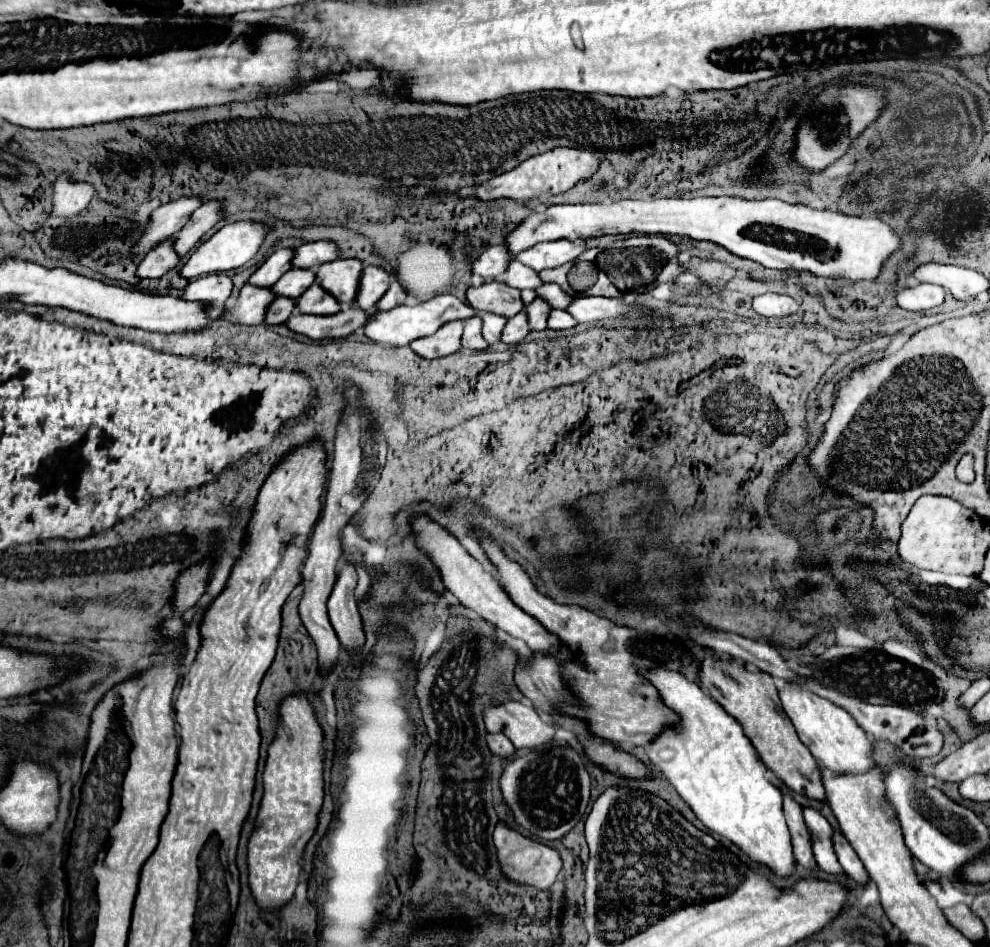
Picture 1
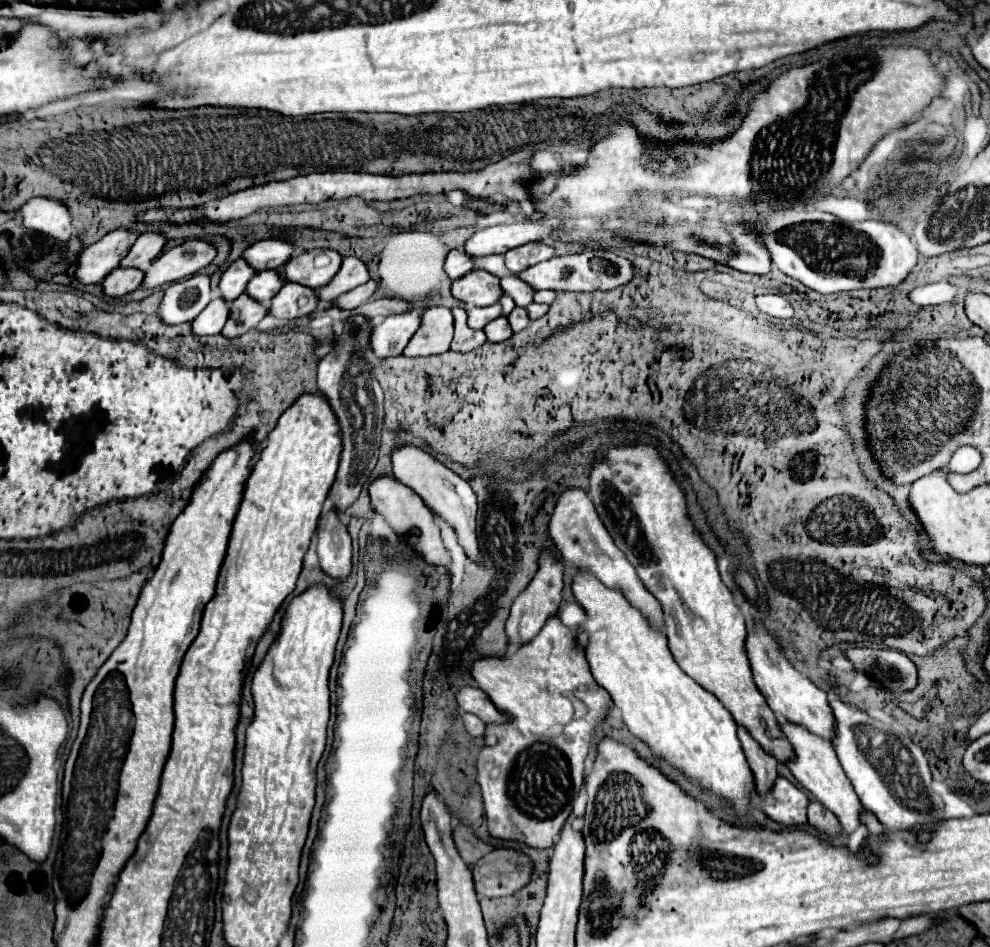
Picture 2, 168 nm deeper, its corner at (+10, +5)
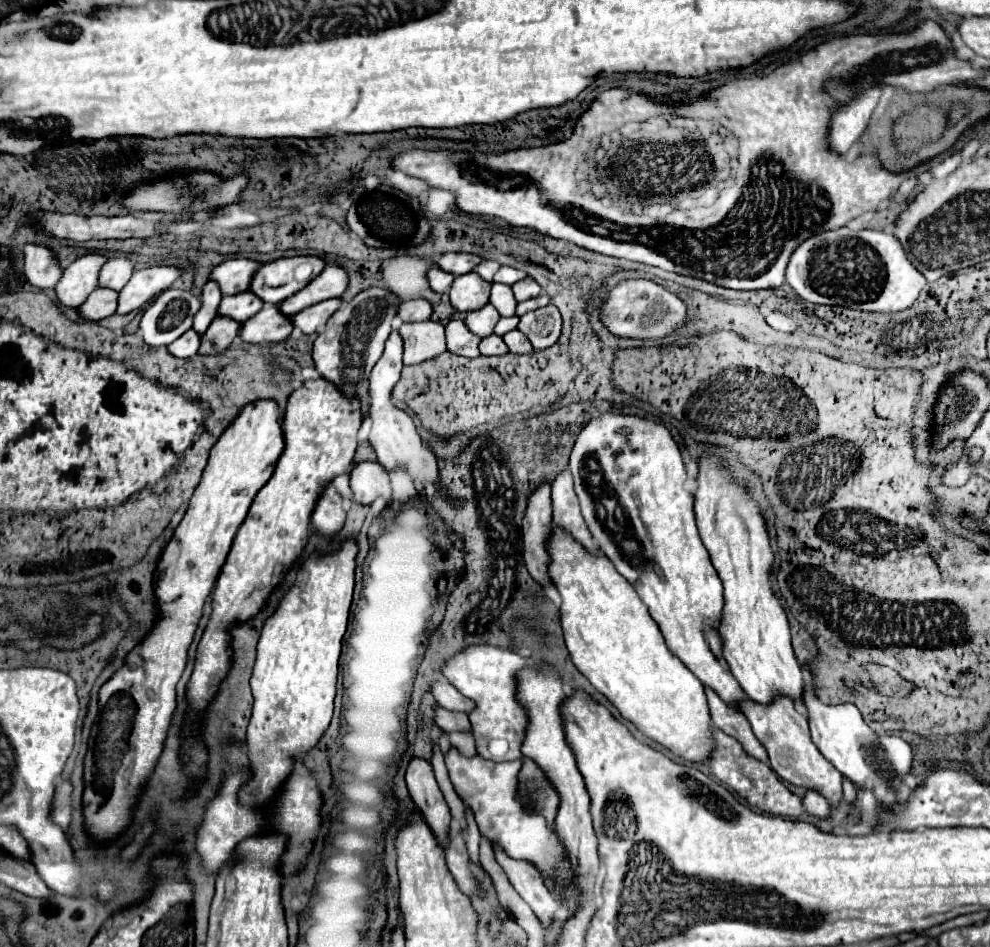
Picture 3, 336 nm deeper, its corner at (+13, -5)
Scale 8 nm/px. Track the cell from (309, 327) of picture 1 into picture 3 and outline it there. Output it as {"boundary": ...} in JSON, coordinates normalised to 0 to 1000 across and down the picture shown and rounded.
{"boundary":[[[411,317],[403,321],[401,334],[405,340],[427,340],[435,334],[435,321],[431,317]]]}

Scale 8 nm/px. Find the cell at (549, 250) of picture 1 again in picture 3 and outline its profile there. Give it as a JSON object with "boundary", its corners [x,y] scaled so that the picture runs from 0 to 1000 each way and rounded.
{"boundary":[[[506,281],[504,287],[500,289],[500,298],[506,298],[506,300],[520,300],[522,296],[528,296],[530,294],[530,287],[528,285],[522,285],[518,281]]]}

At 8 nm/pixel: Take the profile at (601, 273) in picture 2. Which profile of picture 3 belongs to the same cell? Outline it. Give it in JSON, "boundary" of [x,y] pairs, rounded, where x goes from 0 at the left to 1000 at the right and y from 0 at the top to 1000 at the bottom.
{"boundary":[[[534,291],[518,300],[518,310],[520,310],[520,315],[522,315],[524,319],[544,313],[544,308],[546,308],[546,303],[538,294],[534,294]]]}

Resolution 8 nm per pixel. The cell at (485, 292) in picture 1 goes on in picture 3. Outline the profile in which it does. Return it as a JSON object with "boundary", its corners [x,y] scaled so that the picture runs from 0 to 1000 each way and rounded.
{"boundary":[[[480,287],[462,291],[454,308],[456,323],[464,329],[486,327],[490,321],[494,321],[494,306],[496,306],[496,300],[490,298]]]}

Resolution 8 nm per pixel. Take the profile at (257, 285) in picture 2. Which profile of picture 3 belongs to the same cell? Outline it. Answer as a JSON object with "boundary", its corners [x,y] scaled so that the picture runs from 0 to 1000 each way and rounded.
{"boundary":[[[254,306],[245,308],[245,310],[235,310],[235,313],[225,313],[223,323],[221,323],[221,332],[223,334],[233,334],[239,340],[249,340],[254,334],[258,334],[264,325],[266,325],[266,317],[258,315],[258,310],[254,310]]]}

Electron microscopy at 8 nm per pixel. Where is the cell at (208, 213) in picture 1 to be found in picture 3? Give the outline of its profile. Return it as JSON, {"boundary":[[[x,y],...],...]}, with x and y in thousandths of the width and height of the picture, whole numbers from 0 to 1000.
{"boundary":[[[128,270],[110,272],[100,287],[100,302],[114,304],[120,308],[128,300],[128,294],[132,294],[134,285],[134,275],[130,275]]]}

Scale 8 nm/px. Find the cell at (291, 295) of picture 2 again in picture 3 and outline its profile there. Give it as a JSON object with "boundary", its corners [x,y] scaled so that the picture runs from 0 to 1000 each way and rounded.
{"boundary":[[[266,323],[264,329],[260,329],[256,336],[252,336],[243,344],[243,359],[254,363],[266,363],[266,361],[284,361],[296,351],[294,338],[288,332],[282,332],[282,323]]]}

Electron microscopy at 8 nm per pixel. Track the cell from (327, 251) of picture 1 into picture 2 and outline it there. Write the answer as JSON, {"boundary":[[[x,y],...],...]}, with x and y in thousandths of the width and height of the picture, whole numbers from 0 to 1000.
{"boundary":[[[271,251],[271,253],[257,256],[253,262],[248,262],[244,272],[248,275],[251,281],[263,287],[263,285],[281,285],[285,283],[285,279],[289,279],[289,275],[293,275],[293,270],[301,270],[305,266],[307,262],[297,260],[289,253]]]}

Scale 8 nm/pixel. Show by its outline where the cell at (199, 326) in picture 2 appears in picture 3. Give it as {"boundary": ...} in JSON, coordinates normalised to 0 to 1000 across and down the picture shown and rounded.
{"boundary":[[[189,348],[189,353],[185,353],[183,357],[179,357],[171,367],[171,372],[179,378],[193,378],[199,374],[201,370],[201,357],[203,353],[197,353],[197,348]]]}

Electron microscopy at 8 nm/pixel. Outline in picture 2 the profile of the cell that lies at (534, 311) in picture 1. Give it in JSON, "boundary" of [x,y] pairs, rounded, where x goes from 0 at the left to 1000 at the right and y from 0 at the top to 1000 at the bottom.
{"boundary":[[[519,325],[517,332],[513,334],[513,340],[515,340],[517,351],[527,351],[535,342],[535,336],[531,334],[531,327],[529,325]]]}

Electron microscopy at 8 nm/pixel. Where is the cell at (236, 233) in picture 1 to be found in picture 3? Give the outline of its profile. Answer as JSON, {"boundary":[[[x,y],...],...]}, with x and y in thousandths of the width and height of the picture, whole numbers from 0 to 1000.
{"boundary":[[[151,281],[138,285],[120,310],[118,332],[130,332],[142,325],[153,315],[169,306],[185,287],[187,285],[179,281]]]}

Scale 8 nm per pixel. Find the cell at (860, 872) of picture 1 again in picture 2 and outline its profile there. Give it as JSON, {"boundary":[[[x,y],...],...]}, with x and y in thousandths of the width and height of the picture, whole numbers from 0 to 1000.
{"boundary":[[[826,845],[818,847],[818,851],[816,851],[816,870],[822,872],[824,876],[828,876],[834,885],[844,883],[848,879],[846,864],[836,853],[832,853]]]}

